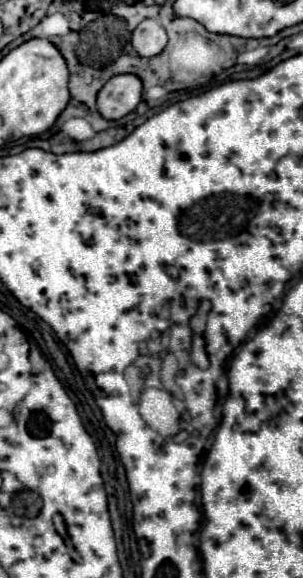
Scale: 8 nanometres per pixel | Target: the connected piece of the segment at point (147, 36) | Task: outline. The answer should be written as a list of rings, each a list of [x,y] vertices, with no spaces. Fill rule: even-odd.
[[[145,18],[135,30],[131,38],[133,48],[139,52],[139,56],[151,58],[159,54],[167,46],[167,32],[159,24],[157,18]]]

